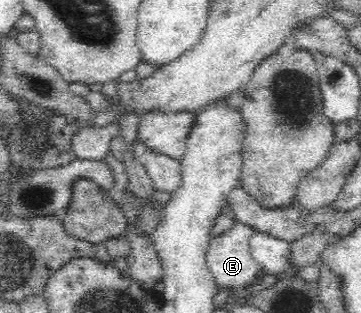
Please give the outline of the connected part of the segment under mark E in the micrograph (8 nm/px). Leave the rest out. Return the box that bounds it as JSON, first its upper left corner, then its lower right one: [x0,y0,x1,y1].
[206,221,260,288]

